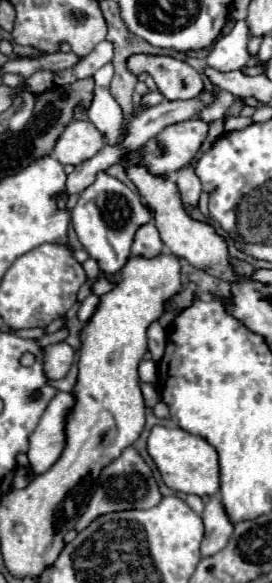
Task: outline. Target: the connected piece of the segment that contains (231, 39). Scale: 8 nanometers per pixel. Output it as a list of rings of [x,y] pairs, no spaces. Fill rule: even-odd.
[[[237,21],[231,33],[221,35],[209,55],[207,55],[207,65],[215,71],[237,71],[243,69],[245,63],[249,61],[247,53],[247,41],[249,41],[249,29],[245,21]]]

